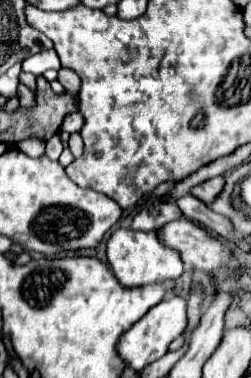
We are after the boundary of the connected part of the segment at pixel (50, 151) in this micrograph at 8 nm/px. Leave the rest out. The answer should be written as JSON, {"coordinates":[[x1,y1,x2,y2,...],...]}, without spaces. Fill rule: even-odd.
{"coordinates":[[54,135,50,141,46,141,46,157,58,159,60,153,62,153,62,141,60,141,60,135]]}

